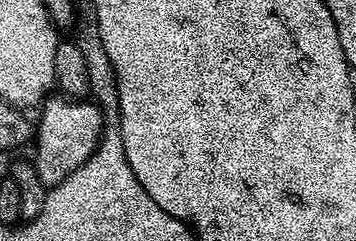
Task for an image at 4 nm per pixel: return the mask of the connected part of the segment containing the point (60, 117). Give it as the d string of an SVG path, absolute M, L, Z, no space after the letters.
M49 97L40 104L41 120L35 123L35 144L37 156L31 159L43 185L47 188L67 181L75 169L86 163L93 148L101 142L101 133L105 130L105 113L96 102L68 97Z

